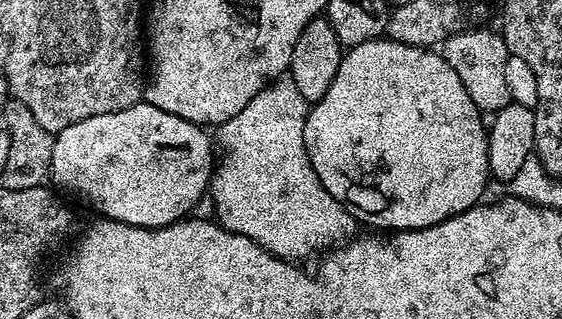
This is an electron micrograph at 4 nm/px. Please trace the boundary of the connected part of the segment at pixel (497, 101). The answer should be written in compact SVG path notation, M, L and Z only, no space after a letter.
M465 28L444 39L442 53L481 112L497 112L512 102L512 90L508 87L508 45L497 31L495 34L492 30Z

